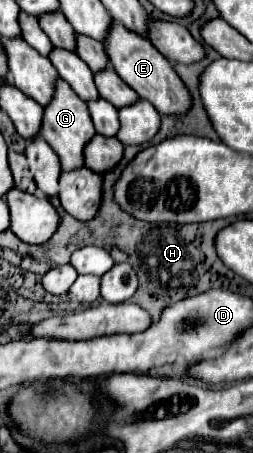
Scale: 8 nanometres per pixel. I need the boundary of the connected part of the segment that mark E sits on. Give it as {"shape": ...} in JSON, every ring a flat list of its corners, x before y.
{"shape":[[113,22,103,46,107,48,107,56,111,60,111,66,121,76,125,84,129,84,141,98,147,98,159,112,163,114,179,114,187,112,191,106,191,96,179,76,175,74,171,62,157,52,157,48,137,32,131,32,129,28,123,28,123,24]]}

